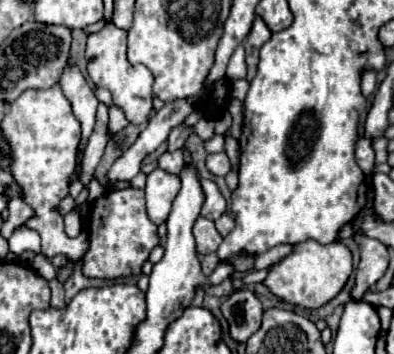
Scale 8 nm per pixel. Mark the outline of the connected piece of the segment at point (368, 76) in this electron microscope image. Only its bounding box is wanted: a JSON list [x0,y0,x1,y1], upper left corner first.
[361,70,377,96]

